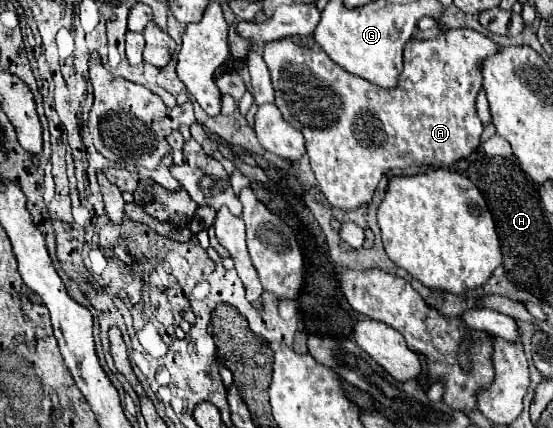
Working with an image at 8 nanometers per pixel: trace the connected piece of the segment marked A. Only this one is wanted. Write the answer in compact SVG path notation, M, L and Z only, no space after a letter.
M468 28L446 30L430 40L408 40L404 46L404 70L400 82L390 90L348 74L344 68L334 66L324 52L302 48L292 38L268 42L264 46L264 62L276 90L278 110L284 120L306 138L310 166L320 190L332 206L352 210L372 200L386 170L422 164L452 164L470 156L480 146L482 120L476 114L476 94L482 88L480 70L484 60L498 50L500 46L494 40Z

